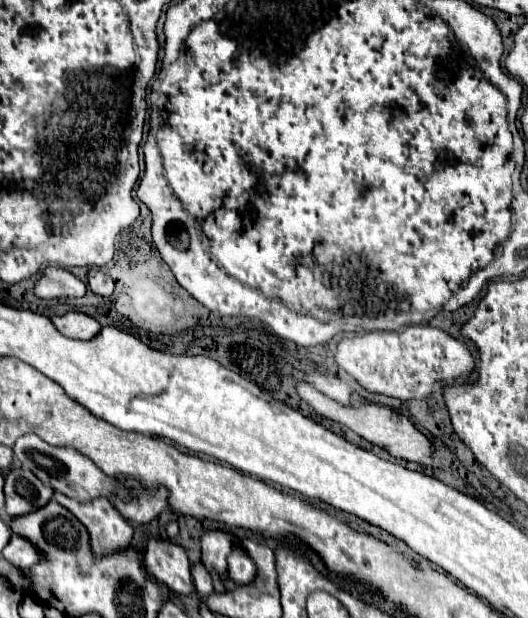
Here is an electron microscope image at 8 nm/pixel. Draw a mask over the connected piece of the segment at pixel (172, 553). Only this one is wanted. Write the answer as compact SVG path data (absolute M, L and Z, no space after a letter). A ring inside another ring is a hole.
M149 539L143 567L153 579L165 583L173 593L195 595L190 562L183 547L161 539Z

